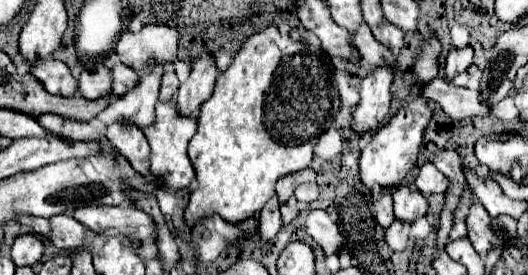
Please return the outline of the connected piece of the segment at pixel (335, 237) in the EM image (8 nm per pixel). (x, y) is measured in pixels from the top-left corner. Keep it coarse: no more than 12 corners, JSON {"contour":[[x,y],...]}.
{"contour":[[310,211],[308,235],[324,255],[342,251],[342,233],[326,211]]}

